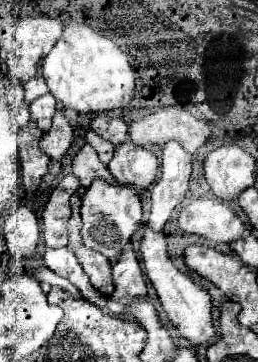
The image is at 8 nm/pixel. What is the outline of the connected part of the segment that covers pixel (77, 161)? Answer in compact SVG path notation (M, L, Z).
M88 143L82 145L82 149L72 157L72 173L80 179L82 187L88 187L96 177L102 177L102 179L114 183L112 173L98 159L98 153Z

